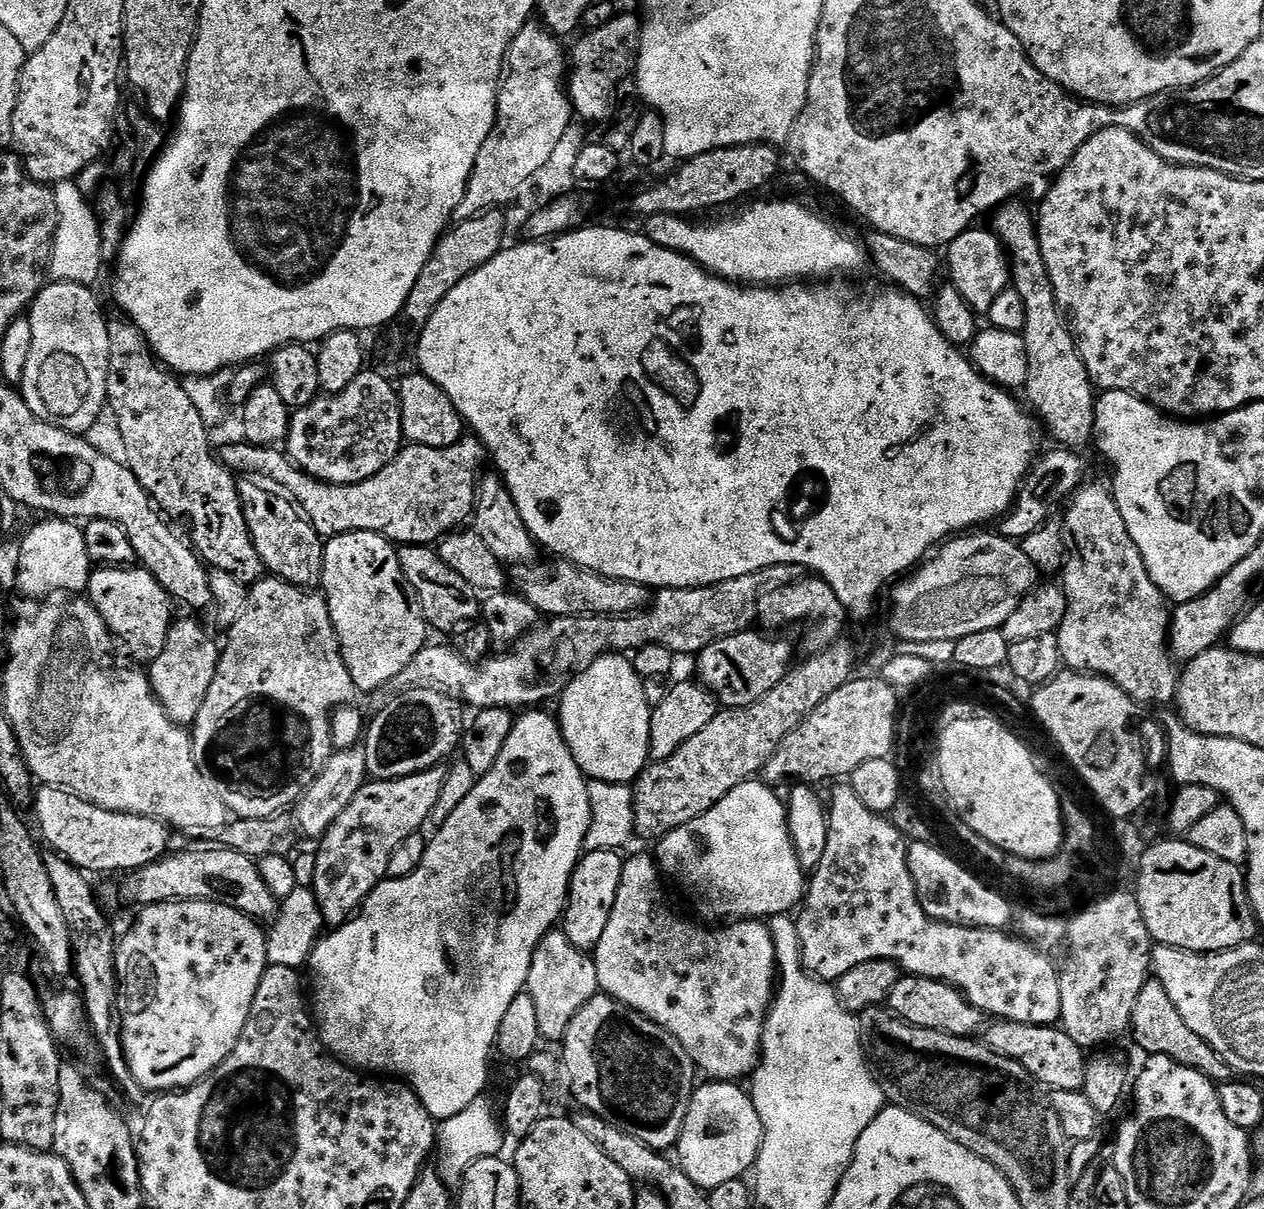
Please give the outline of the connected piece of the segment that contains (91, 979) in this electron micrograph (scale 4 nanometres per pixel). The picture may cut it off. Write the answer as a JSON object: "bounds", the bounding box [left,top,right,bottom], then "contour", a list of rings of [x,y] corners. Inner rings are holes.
{"bounds":[44,851,146,1105],"contour":[[[49,851],[44,858],[46,874],[50,874],[50,886],[54,886],[54,898],[58,898],[58,907],[62,910],[62,918],[66,918],[66,926],[72,939],[72,967],[74,980],[80,983],[79,991],[84,1001],[84,1015],[87,1027],[92,1028],[92,1036],[108,1063],[108,1072],[116,1079],[116,1084],[133,1100],[143,1105],[146,1097],[145,1088],[138,1078],[130,1074],[130,1066],[126,1062],[124,1043],[122,1042],[122,1026],[118,1010],[118,982],[116,981],[116,945],[117,933],[112,933],[108,920],[104,917],[97,889],[81,869],[73,865],[65,856]]]}

